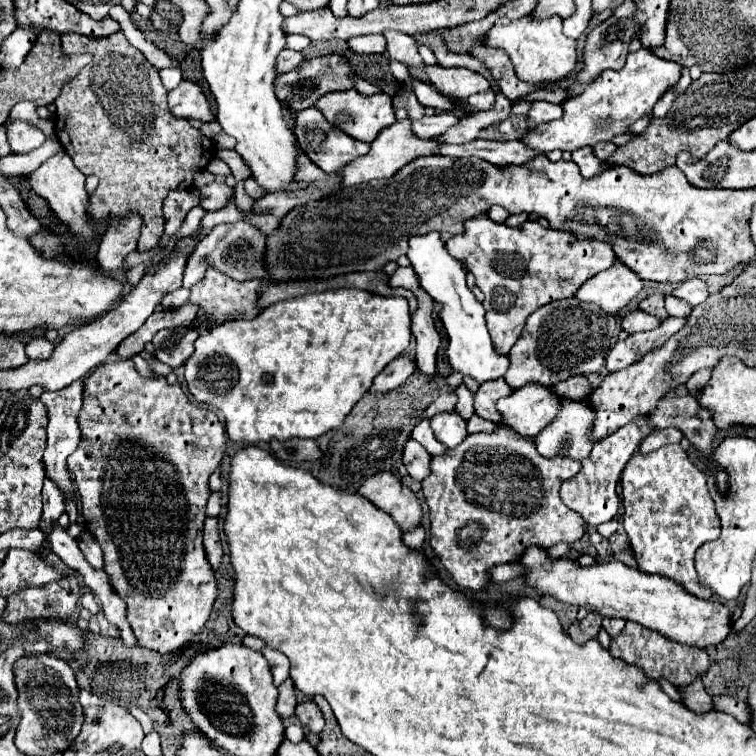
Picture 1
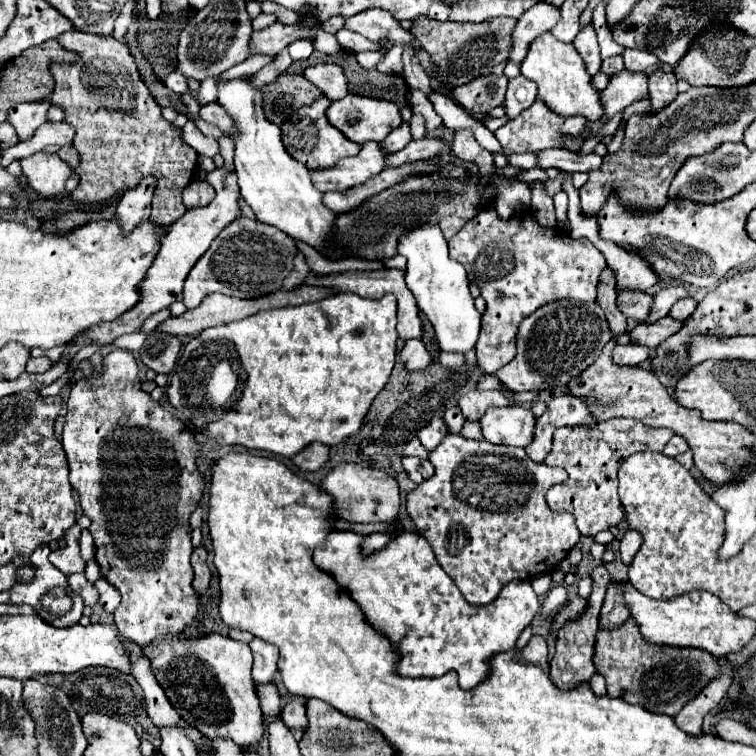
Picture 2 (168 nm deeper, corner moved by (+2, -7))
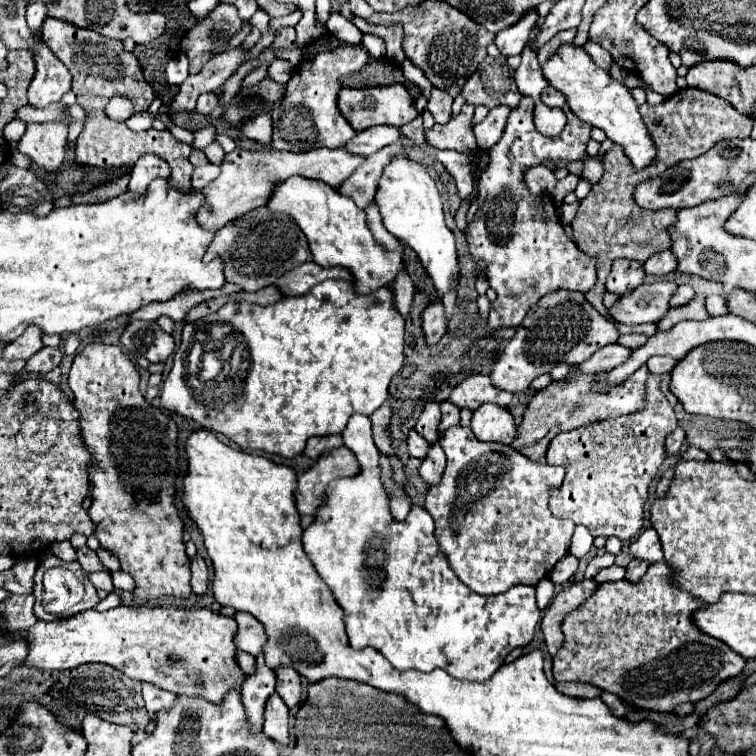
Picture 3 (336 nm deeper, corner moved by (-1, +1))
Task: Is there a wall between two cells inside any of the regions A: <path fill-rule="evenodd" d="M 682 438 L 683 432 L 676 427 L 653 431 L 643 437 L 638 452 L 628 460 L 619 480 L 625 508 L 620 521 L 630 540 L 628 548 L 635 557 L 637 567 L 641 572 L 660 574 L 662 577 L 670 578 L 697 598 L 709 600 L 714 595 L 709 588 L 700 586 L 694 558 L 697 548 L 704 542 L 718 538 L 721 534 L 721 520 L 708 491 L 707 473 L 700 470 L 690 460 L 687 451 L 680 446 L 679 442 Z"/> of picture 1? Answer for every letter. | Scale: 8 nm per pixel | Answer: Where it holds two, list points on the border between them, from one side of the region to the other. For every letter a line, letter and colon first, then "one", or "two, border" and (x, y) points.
A: two, border (678, 443), (667, 443), (645, 453), (638, 452)

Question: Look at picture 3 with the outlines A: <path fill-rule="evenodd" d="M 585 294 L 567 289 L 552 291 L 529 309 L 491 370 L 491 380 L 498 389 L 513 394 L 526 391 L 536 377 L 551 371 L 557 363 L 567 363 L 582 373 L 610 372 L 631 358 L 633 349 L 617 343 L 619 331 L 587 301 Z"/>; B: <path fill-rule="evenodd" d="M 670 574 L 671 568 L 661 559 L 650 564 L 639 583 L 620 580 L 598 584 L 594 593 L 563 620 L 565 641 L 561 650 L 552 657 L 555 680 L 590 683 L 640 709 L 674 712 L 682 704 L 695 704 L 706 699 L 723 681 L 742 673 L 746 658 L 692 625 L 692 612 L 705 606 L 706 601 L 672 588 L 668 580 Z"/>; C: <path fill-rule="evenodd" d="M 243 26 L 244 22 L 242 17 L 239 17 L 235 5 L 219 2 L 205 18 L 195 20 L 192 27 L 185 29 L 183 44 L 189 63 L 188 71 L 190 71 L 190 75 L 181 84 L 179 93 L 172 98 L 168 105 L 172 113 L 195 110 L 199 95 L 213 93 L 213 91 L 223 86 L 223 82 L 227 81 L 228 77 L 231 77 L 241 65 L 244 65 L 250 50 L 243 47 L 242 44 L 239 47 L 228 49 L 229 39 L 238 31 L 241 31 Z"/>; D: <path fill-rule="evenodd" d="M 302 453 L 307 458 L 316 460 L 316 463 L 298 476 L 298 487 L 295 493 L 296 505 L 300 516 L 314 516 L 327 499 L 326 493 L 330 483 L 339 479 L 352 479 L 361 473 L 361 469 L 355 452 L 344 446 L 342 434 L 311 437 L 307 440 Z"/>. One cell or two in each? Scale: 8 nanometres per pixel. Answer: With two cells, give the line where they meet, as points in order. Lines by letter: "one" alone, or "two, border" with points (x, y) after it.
A: two, border (616, 342), (605, 344), (575, 368)
B: one
C: two, border (228, 49), (215, 54), (198, 71), (190, 74)
D: two, border (343, 446), (327, 449), (317, 460)

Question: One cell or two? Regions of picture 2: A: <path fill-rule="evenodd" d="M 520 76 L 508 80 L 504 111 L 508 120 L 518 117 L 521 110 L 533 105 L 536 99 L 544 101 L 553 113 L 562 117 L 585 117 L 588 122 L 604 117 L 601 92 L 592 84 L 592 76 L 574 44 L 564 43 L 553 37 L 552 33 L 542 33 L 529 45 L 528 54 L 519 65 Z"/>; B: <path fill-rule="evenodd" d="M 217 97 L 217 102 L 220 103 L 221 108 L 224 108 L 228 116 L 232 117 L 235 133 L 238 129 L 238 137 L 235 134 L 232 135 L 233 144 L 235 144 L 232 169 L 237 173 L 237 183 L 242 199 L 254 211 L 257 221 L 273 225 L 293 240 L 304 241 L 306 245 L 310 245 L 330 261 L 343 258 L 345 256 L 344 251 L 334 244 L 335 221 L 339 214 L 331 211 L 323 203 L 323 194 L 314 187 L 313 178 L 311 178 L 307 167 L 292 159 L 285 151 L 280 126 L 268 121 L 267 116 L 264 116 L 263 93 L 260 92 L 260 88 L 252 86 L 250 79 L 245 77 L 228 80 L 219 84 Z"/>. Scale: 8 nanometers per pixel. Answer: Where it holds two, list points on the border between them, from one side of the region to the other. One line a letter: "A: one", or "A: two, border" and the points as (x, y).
A: two, border (520, 74), (523, 74), (536, 85), (537, 98)
B: one

